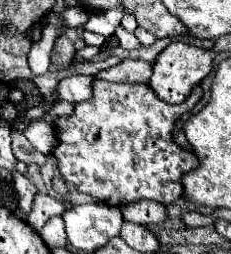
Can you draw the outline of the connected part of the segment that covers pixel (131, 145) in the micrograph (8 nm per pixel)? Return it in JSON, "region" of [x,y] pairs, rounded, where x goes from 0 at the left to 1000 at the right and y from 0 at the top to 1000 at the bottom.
{"region":[[[403,319],[403,382],[333,406],[316,453],[255,461],[238,476],[238,539],[247,579],[229,610],[247,618],[247,657],[264,697],[325,728],[342,752],[411,776],[437,799],[524,815],[610,783],[654,783],[706,807],[792,783],[784,705],[801,681],[835,673],[861,650],[844,602],[775,579],[749,555],[749,508],[766,469],[792,445],[818,445],[853,398],[879,382],[879,343],[853,335],[818,390],[784,413],[732,413],[697,398],[636,327],[472,327],[472,319]]]}

